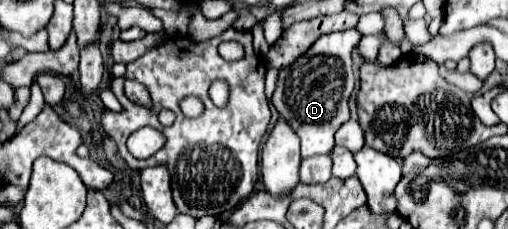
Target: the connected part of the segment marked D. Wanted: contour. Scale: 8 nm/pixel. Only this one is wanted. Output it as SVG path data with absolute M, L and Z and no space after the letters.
M356 28L326 34L318 38L298 62L282 68L278 74L272 104L280 118L298 134L304 158L330 154L334 148L334 132L350 118L348 100L356 80L352 74L352 48L360 38L362 34Z

